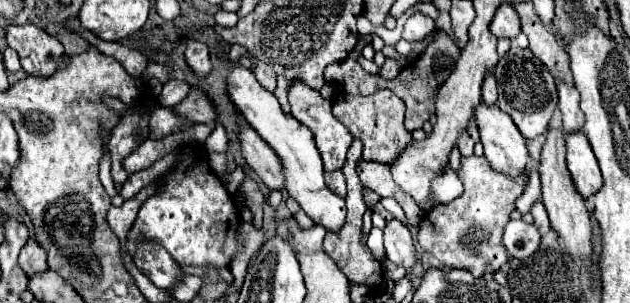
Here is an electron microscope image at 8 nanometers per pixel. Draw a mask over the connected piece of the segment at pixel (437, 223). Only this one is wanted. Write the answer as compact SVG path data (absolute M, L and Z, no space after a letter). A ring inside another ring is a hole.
M461 157L461 173L459 179L465 185L465 191L461 197L457 197L455 201L447 203L447 205L437 205L431 213L423 215L421 225L419 225L419 245L423 251L427 251L429 255L437 257L441 263L445 263L445 267L459 267L459 269L467 269L471 271L475 277L483 277L483 275L491 275L493 271L497 271L499 267L503 267L507 263L507 253L505 253L505 245L501 241L503 237L503 229L509 221L509 213L515 209L515 199L523 193L523 185L519 185L517 181L503 177L501 173L495 173L485 157Z

